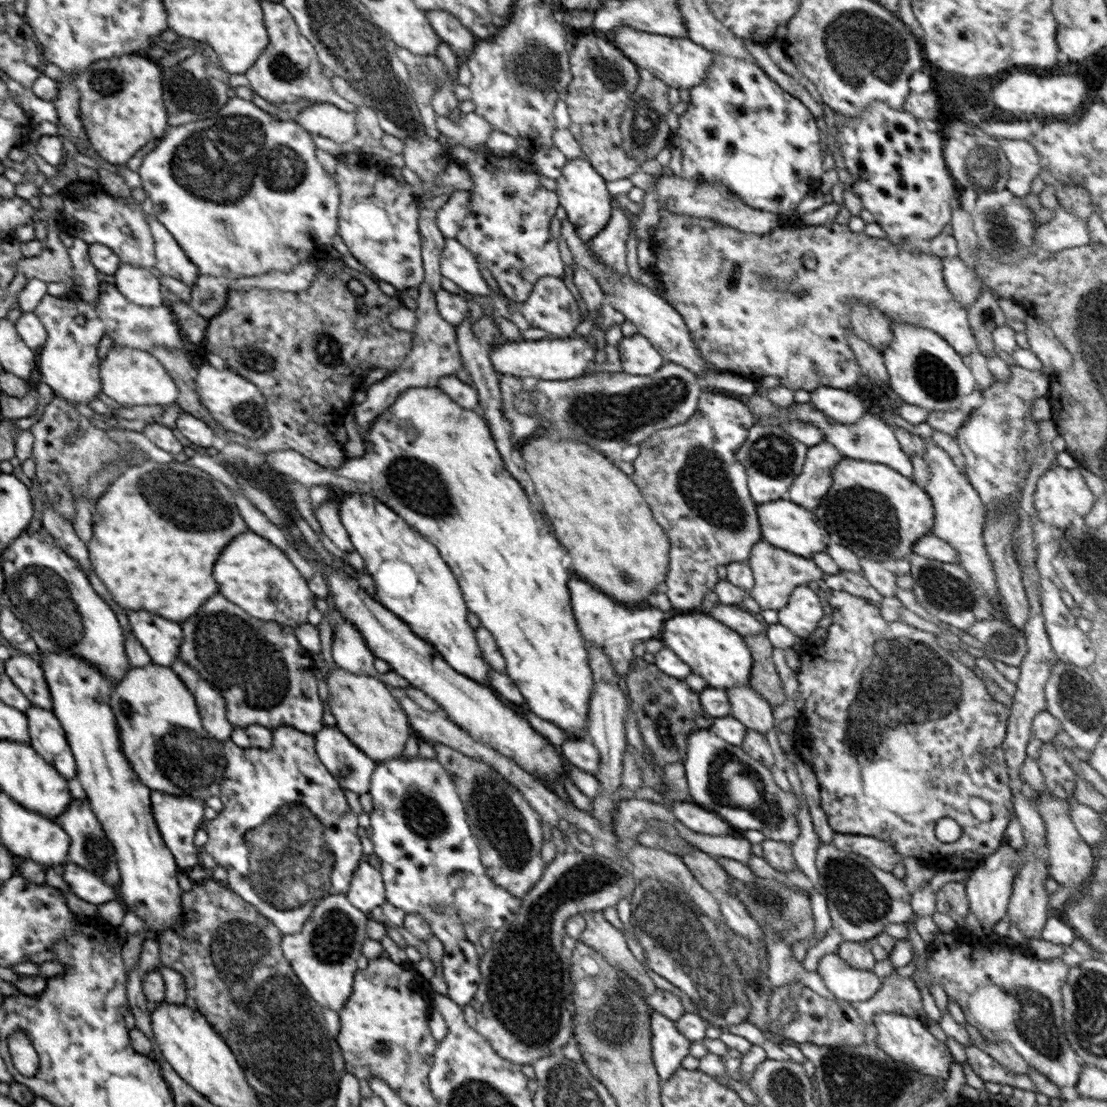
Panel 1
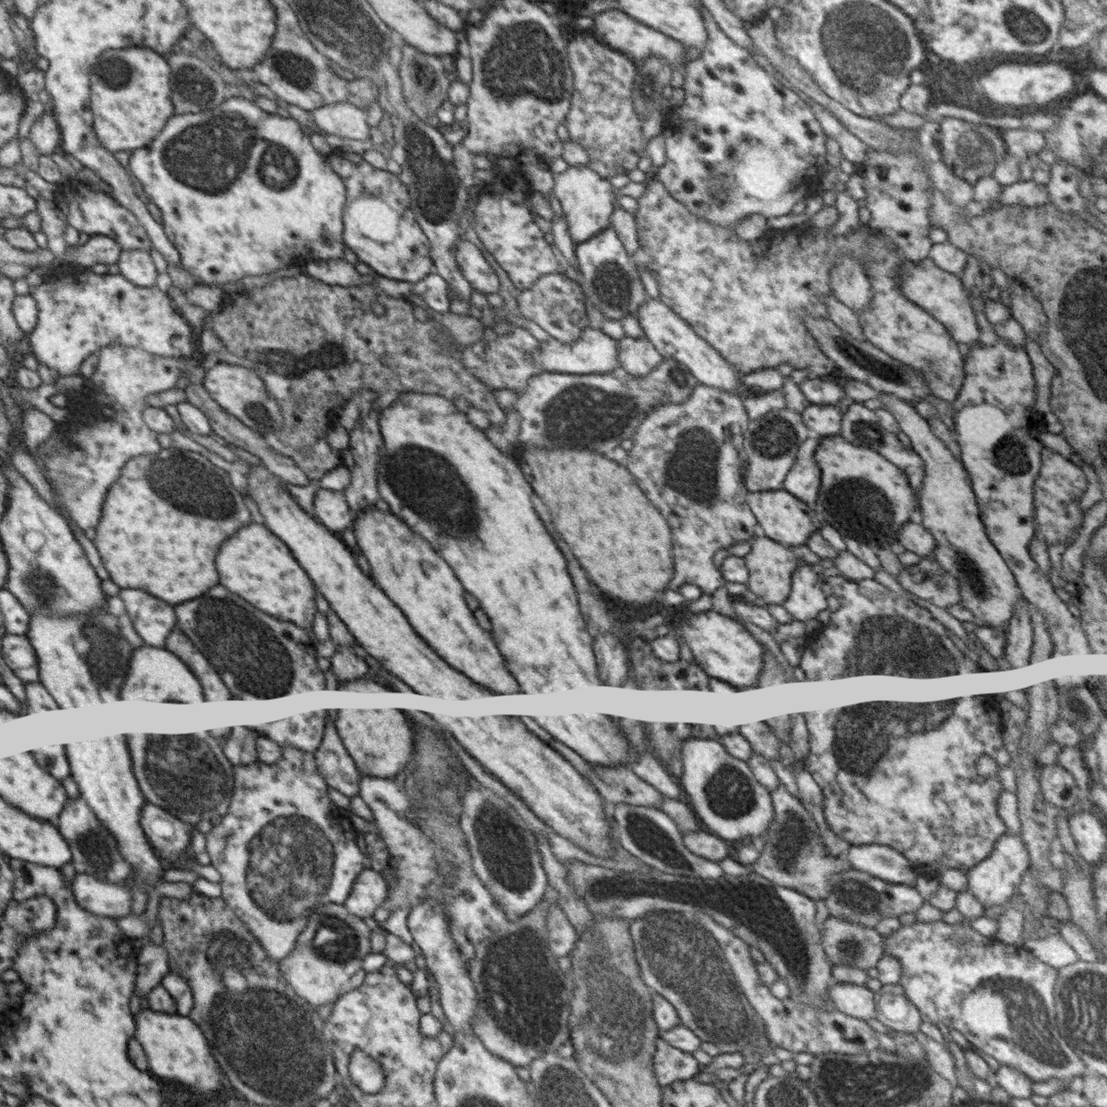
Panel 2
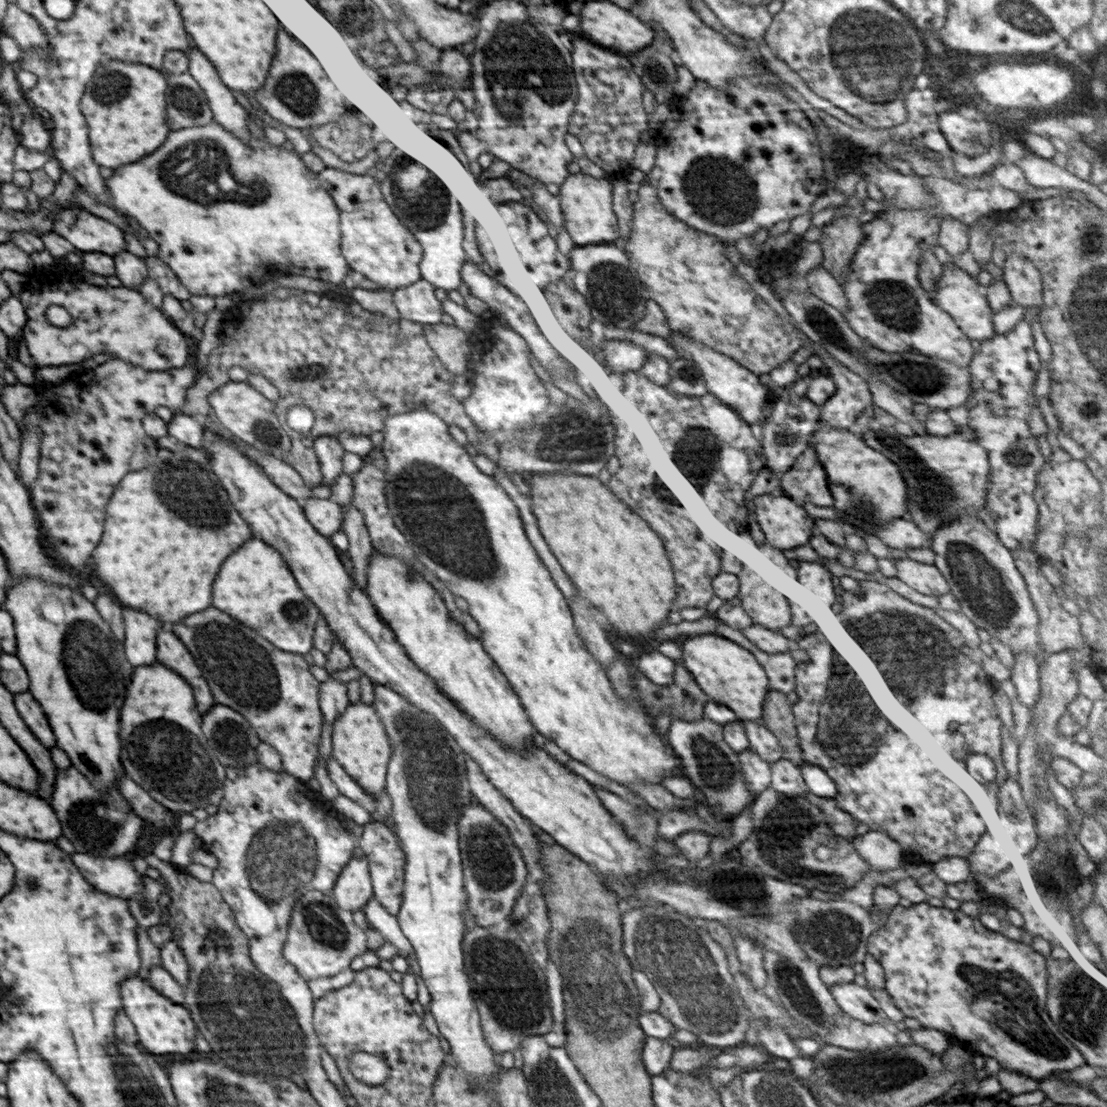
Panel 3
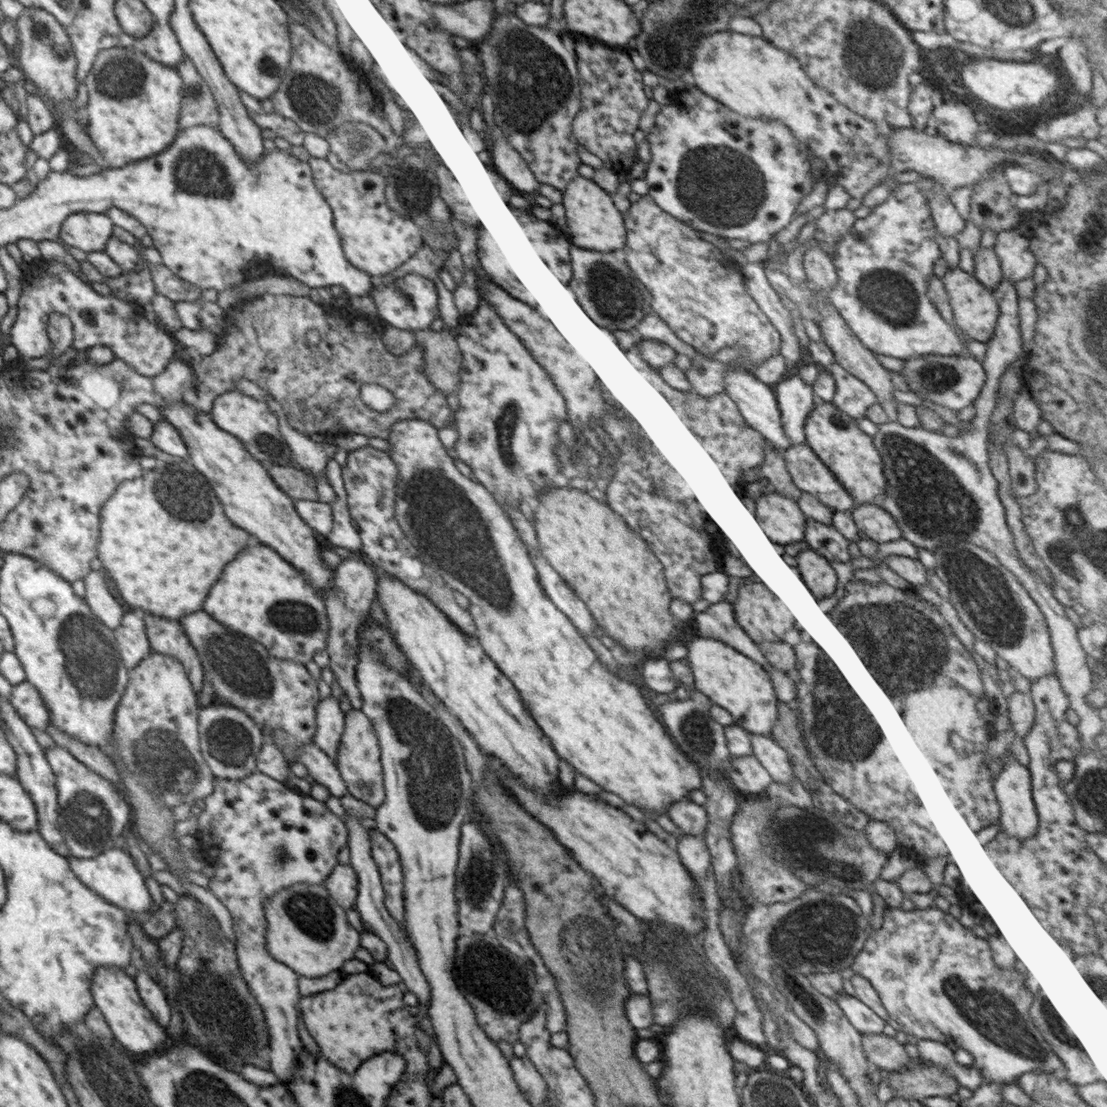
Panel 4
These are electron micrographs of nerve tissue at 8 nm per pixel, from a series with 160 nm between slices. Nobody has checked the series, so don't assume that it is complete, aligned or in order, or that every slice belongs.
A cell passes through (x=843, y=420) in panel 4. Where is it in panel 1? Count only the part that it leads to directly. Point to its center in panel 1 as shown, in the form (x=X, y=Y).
(x=879, y=514)

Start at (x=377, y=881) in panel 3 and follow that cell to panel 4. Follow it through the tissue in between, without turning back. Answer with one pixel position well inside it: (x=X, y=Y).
(x=387, y=860)

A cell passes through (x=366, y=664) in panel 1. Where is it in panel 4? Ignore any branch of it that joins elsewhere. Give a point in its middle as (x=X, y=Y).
(x=331, y=721)

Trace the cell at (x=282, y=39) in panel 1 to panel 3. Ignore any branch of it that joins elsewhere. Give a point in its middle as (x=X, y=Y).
(x=300, y=92)

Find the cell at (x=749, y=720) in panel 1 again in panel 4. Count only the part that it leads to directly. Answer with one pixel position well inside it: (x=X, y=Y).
(x=773, y=757)

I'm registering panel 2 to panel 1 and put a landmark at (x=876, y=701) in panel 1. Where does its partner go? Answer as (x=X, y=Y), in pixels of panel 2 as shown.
(x=877, y=713)

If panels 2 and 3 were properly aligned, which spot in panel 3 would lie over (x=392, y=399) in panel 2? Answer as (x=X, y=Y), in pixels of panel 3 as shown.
(x=386, y=411)

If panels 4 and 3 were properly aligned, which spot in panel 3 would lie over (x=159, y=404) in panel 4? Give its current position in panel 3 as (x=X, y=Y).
(x=169, y=398)

